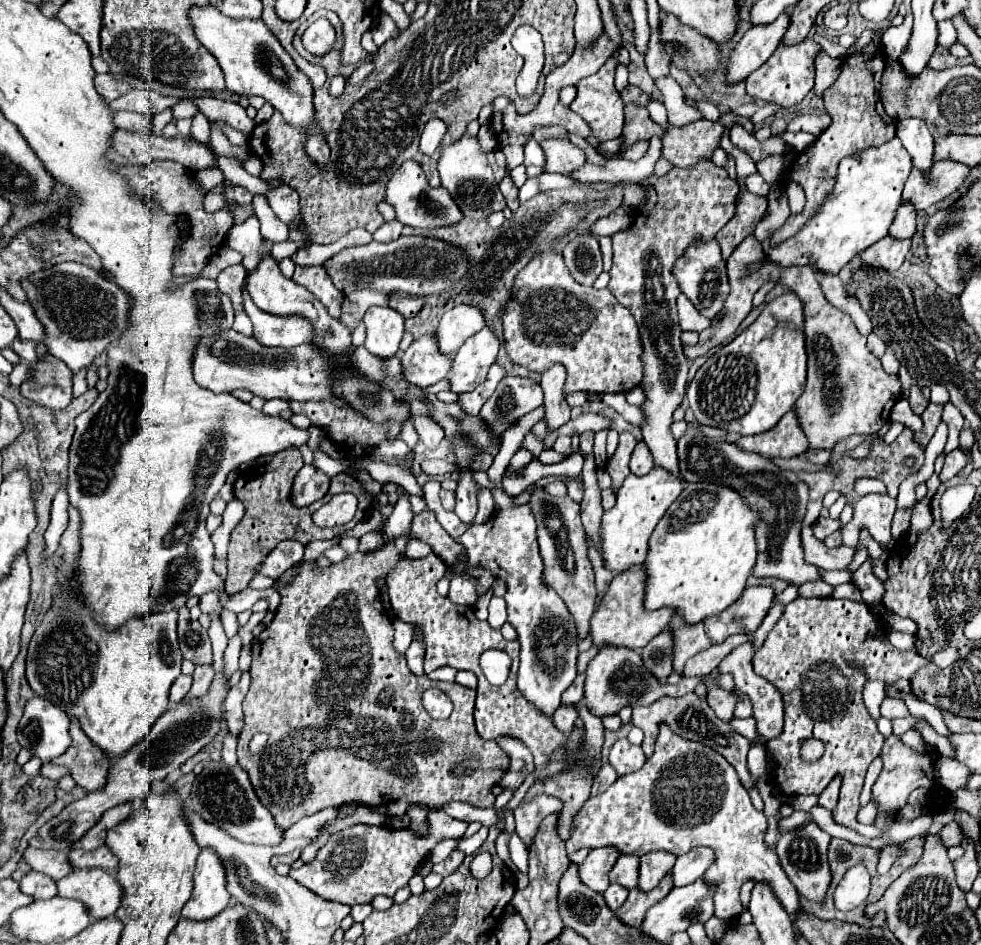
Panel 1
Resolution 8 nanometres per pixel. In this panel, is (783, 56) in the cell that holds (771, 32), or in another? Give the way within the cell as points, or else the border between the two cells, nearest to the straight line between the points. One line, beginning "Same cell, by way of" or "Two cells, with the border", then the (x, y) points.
Two cells, with the border (743, 82), (748, 75), (751, 75), (756, 69), (763, 66), (782, 41)

